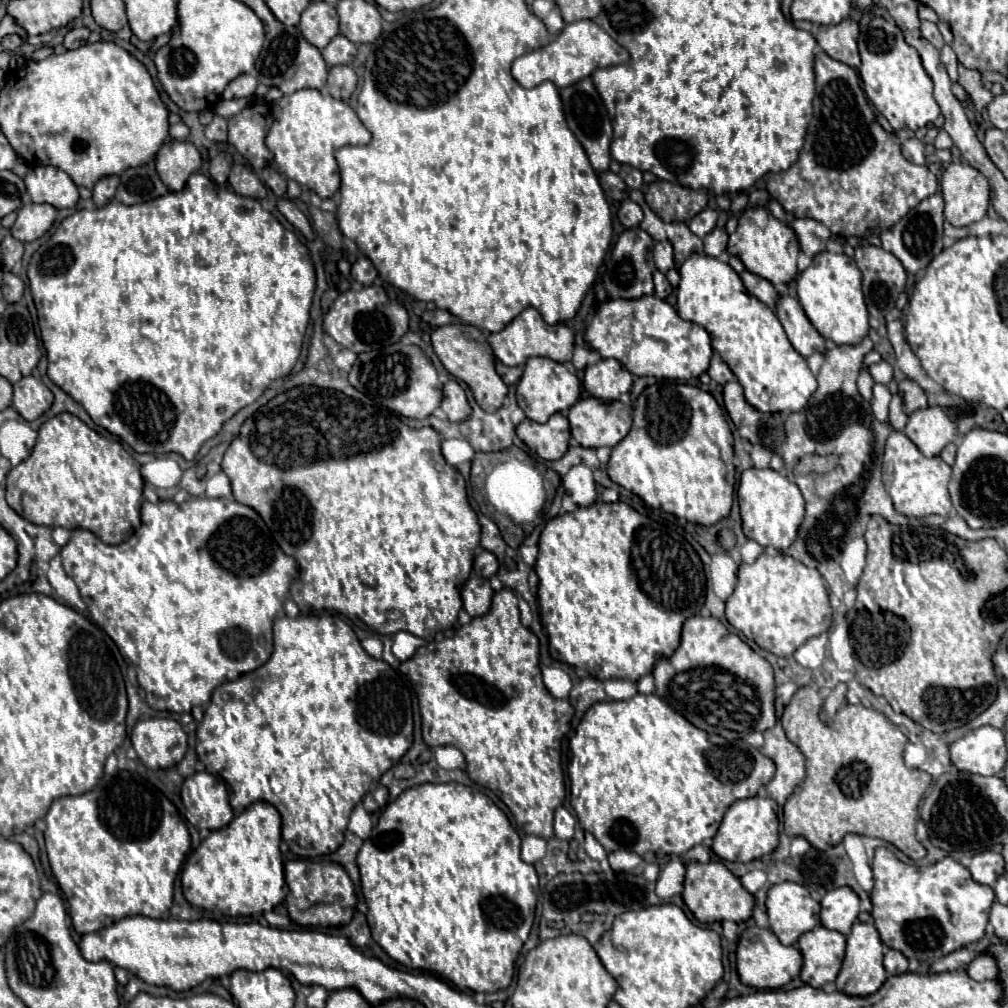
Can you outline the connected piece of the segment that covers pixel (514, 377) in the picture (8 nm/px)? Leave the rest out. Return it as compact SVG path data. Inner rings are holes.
M496 362L496 372L498 372L498 376L504 380L504 384L516 384L518 380L520 380L520 376L522 376L522 366L514 366L514 368L510 368L510 366L504 366L502 362Z

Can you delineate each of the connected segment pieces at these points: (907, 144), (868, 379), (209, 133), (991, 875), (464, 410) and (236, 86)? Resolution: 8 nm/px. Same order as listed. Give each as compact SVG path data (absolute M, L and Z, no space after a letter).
M908 138L902 142L902 154L914 164L924 164L924 144L918 138Z
M862 370L857 380L857 386L859 394L862 396L862 398L864 398L864 400L871 400L873 385L874 381L869 372L867 370Z
M214 116L206 126L206 138L212 142L226 142L226 120L222 116Z
M986 850L986 852L972 856L968 870L978 884L992 886L996 882L996 878L1000 874L1004 874L1004 860L1002 860L1000 854Z
M448 380L442 386L442 404L440 404L440 408L446 412L450 422L462 422L470 416L470 404L466 400L466 392L456 380Z
M240 74L236 80L232 80L232 84L228 84L228 88L224 90L224 98L232 100L232 98L248 98L256 92L258 80L250 74Z

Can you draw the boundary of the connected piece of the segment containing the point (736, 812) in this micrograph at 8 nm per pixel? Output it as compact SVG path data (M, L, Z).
M752 796L734 802L722 818L722 824L712 838L712 852L728 862L750 862L770 854L778 846L778 816L772 798Z

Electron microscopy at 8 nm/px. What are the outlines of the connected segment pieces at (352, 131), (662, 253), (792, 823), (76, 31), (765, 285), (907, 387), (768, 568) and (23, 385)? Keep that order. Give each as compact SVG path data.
M304 88L276 100L272 116L274 124L266 136L266 148L272 152L272 160L268 164L320 198L332 198L332 194L340 188L340 172L334 160L334 150L346 144L368 144L372 138L346 102L312 88Z
M668 240L656 242L652 255L656 268L658 268L662 274L666 274L670 268L674 268L674 250L672 250L672 244L670 244Z
M804 686L792 696L790 704L784 708L784 714L780 718L788 740L794 742L806 758L806 778L800 790L796 790L784 804L784 832L788 836L804 836L818 850L828 850L840 844L848 832L854 832L862 836L882 838L894 844L912 860L924 858L926 848L916 840L914 826L918 820L918 804L926 788L930 786L930 774L904 766L902 750L908 738L902 734L898 726L890 724L884 718L884 714L874 708L866 708L862 704L846 704L838 710L836 720L828 724L820 722L820 708L820 694L814 692L810 686Z
M76 26L72 30L68 30L66 38L64 38L64 46L68 50L74 50L74 48L80 48L88 42L88 36L90 36L90 30L86 26Z
M744 270L744 272L740 274L740 280L744 282L746 290L748 290L752 296L756 296L760 302L764 302L768 308L774 310L774 302L776 302L776 296L778 296L778 294L776 294L776 290L772 288L772 284L770 284L768 280L764 280L764 278L748 272L748 270Z
M904 378L902 382L898 382L898 394L900 394L902 402L904 402L904 412L906 414L912 414L912 412L928 406L924 390L914 380Z
M766 552L752 564L740 564L738 584L728 598L726 612L728 622L738 632L776 656L792 656L808 638L824 634L832 622L832 608L820 572L806 568L792 556Z
M26 376L14 384L14 408L28 422L40 418L52 406L52 402L52 392L34 376Z

